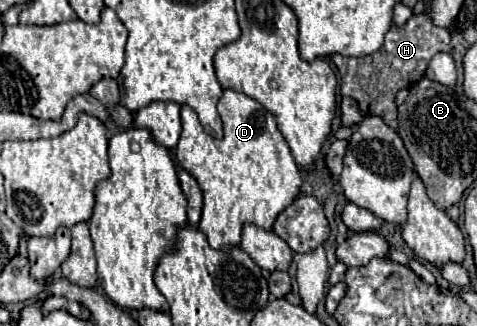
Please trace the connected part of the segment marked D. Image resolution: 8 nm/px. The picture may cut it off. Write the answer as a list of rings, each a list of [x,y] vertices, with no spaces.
[[[223,90],[223,96],[219,98],[219,116],[223,120],[223,138],[211,138],[205,130],[201,130],[199,118],[191,106],[181,106],[181,124],[183,132],[175,148],[177,162],[197,180],[203,190],[203,216],[198,224],[198,229],[207,236],[211,248],[229,250],[231,246],[237,246],[241,240],[241,226],[245,222],[251,222],[259,228],[271,230],[277,214],[285,210],[299,192],[301,186],[301,174],[297,168],[297,162],[277,126],[277,118],[267,112],[257,100],[249,98],[247,94],[235,92],[235,90]]]

